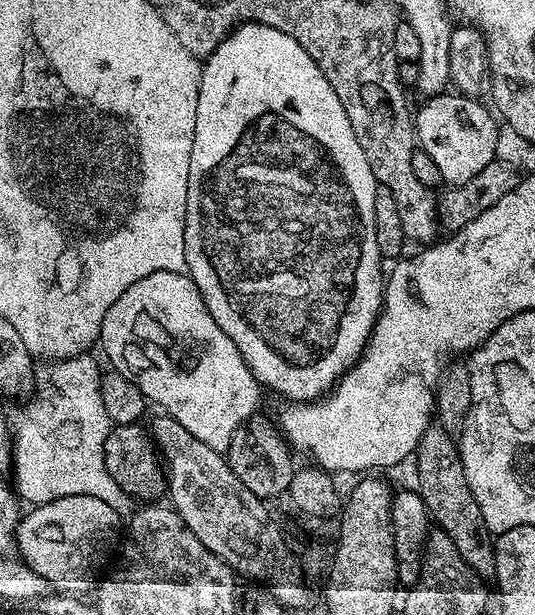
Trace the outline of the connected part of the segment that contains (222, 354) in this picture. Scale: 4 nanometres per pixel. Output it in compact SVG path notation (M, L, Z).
M153 272L149 276L145 276L145 280L137 280L137 284L133 284L133 288L121 292L121 300L117 300L117 304L113 304L113 308L109 308L109 312L105 312L103 326L99 329L99 342L101 347L103 346L104 355L102 354L102 357L104 359L107 357L115 365L112 366L114 373L126 374L133 385L143 393L143 397L148 403L156 402L162 413L168 414L173 420L177 420L177 424L181 424L181 428L185 428L185 432L197 436L197 440L201 440L201 444L209 444L209 448L225 452L233 440L233 432L237 432L239 425L256 417L258 410L255 409L259 406L261 384L256 380L255 373L245 364L241 352L237 350L237 344L233 344L233 340L229 340L229 336L225 336L225 332L221 332L221 328L217 328L217 320L213 320L197 284L188 273Z

